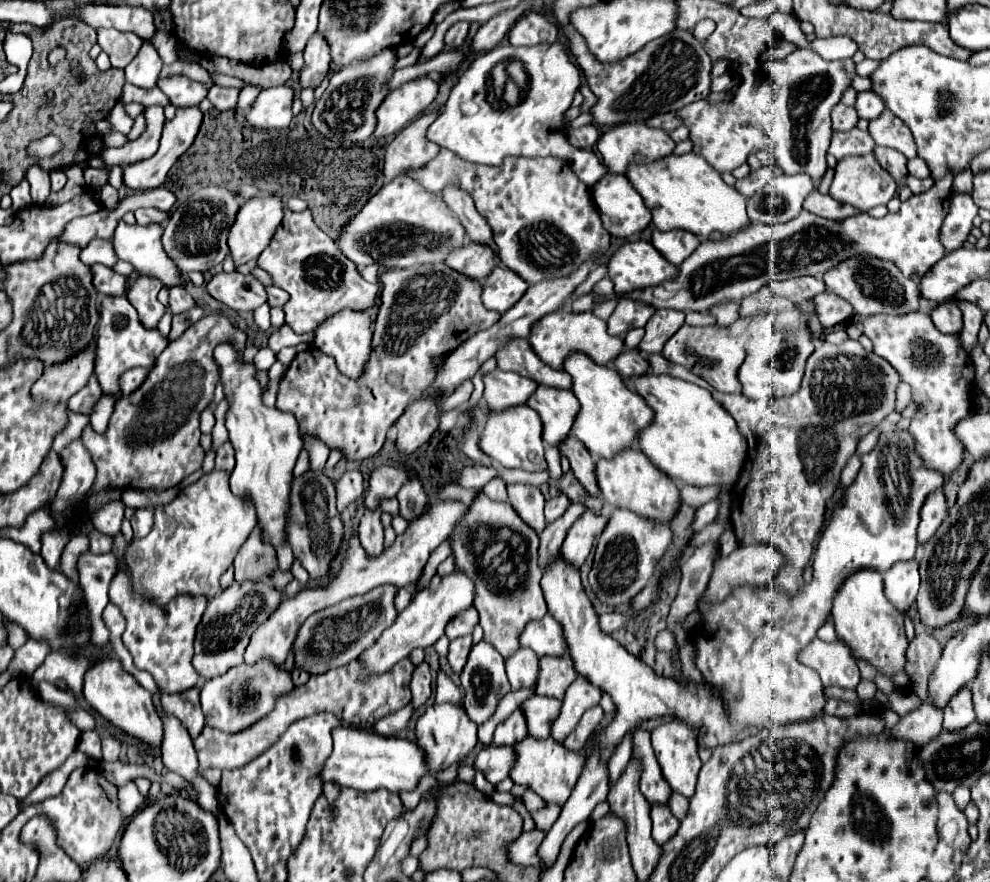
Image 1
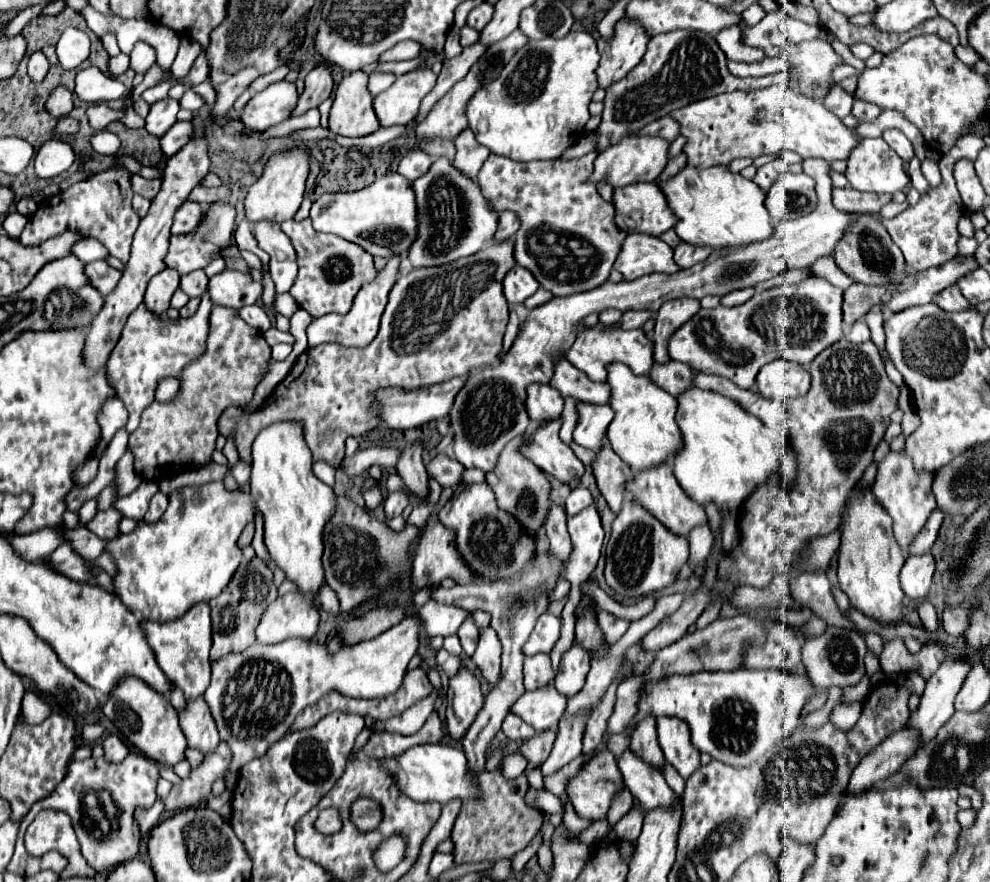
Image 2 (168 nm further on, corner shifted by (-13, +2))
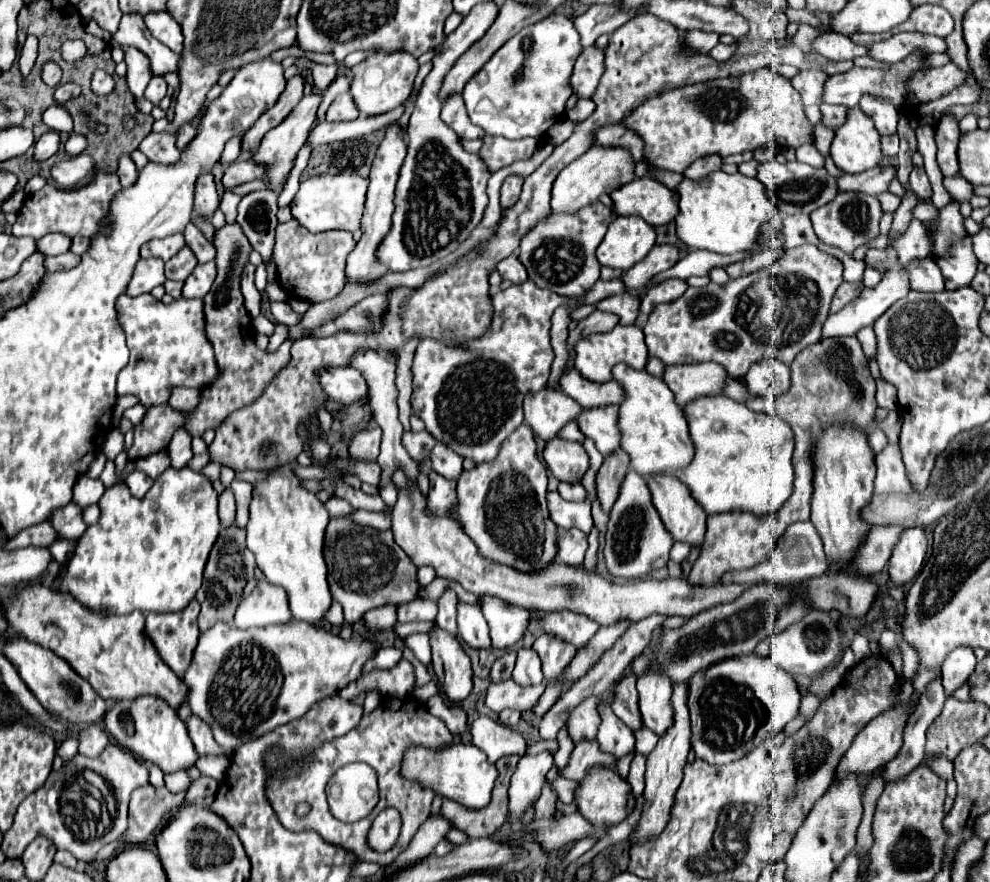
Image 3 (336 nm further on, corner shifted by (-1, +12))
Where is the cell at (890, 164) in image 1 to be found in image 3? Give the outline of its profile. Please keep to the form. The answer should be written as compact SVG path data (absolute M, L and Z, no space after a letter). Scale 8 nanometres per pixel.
M863 98L863 102L859 102L859 108L867 116L871 116L871 120L875 122L875 128L881 136L893 136L897 132L899 114L891 104L879 102L875 98Z

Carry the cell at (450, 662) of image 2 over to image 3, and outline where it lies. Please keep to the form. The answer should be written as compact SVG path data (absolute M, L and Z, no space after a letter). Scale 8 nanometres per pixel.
M411 634L405 644L413 650L417 660L423 664L431 664L431 644L429 644L429 634Z

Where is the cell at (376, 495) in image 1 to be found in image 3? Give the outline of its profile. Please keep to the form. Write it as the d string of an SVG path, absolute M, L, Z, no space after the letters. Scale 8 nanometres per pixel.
M441 442L435 444L435 448L431 450L431 470L435 470L445 478L459 478L463 470L461 464L463 464L463 458L455 454L451 448L443 446Z

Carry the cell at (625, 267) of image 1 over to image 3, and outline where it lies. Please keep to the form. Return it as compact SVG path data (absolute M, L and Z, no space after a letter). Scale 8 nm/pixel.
M619 216L597 248L601 266L629 270L655 246L655 230L639 216Z

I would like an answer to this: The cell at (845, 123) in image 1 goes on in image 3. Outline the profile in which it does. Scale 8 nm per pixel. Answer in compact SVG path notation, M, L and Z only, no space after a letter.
M807 68L791 80L795 90L801 94L805 106L811 106L811 104L819 106L823 102L821 98L823 98L825 82L827 82L827 74L823 74L819 68Z

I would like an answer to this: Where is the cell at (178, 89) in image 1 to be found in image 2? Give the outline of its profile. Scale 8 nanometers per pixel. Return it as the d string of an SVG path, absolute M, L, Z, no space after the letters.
M179 36L179 52L173 62L173 74L177 78L185 76L201 52L203 52L201 44L195 44L195 40L187 40L187 36Z

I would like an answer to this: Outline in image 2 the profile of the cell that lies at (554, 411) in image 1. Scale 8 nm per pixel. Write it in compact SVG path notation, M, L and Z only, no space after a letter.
M579 402L579 412L581 412L581 418L573 432L573 440L585 448L599 452L605 444L607 424L611 424L615 412L611 406L595 406L595 404L583 404L583 402Z

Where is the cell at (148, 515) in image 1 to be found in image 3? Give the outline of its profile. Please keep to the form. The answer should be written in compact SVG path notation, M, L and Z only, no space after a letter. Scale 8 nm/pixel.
M137 470L137 472L131 472L131 474L127 476L125 484L129 486L129 490L131 490L131 494L133 494L135 498L143 498L143 496L149 492L153 480L151 480L145 472Z

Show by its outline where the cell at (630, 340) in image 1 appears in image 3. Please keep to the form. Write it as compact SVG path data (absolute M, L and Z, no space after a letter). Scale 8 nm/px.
M619 294L617 298L605 298L603 302L595 304L599 310L615 312L621 320L621 324L633 324L639 316L639 298L633 298L631 294Z

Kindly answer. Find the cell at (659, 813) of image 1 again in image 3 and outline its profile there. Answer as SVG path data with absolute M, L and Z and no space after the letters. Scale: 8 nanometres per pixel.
M599 704L601 714L601 726L597 734L597 742L601 746L601 752L611 754L615 758L623 758L627 754L635 752L635 734L633 730L627 730L619 718L611 714L611 708L605 704Z

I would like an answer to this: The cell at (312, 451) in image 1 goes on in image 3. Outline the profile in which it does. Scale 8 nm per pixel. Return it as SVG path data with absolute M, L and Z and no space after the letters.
M425 430L417 434L415 432L403 434L403 448L413 460L429 460L429 452L433 446L435 446L435 440Z

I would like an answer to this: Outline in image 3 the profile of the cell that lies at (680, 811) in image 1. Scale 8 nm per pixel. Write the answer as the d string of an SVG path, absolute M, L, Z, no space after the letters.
M643 728L643 730L635 732L635 738L637 738L635 748L637 748L637 752L639 752L639 754L643 754L643 756L649 756L649 754L651 754L651 750L655 748L657 740L659 740L659 736L655 736L655 734L653 734L651 730L647 730L647 728Z

